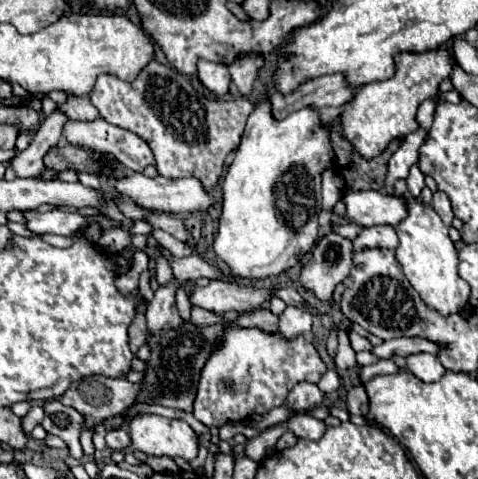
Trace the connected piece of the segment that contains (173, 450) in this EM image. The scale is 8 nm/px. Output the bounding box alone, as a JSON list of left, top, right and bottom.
[129,414,199,460]

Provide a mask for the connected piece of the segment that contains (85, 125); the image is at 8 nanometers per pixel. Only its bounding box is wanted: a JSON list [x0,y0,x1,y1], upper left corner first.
[63,118,155,172]

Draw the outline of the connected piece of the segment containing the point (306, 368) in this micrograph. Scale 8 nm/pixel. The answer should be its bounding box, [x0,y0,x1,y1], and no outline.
[193,328,327,428]

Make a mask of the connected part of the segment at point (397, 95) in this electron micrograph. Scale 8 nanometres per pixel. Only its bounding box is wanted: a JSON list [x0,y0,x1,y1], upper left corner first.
[335,48,453,158]

